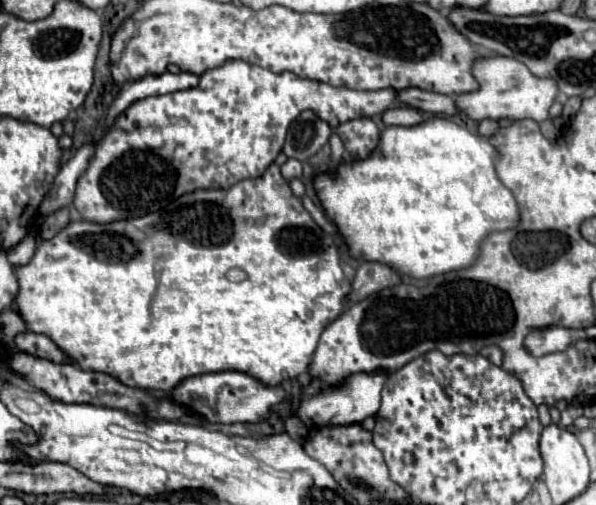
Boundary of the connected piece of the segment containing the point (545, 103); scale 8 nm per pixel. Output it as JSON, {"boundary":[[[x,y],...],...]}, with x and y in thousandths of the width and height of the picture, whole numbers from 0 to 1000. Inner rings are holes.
{"boundary":[[[815,113],[802,133],[795,133],[795,152],[805,164],[802,180],[768,188],[768,212],[795,240],[809,236],[896,236],[903,244],[919,236],[919,216],[933,200],[940,176],[936,164],[923,152],[896,152],[893,141],[869,125],[866,117],[849,113]]]}

